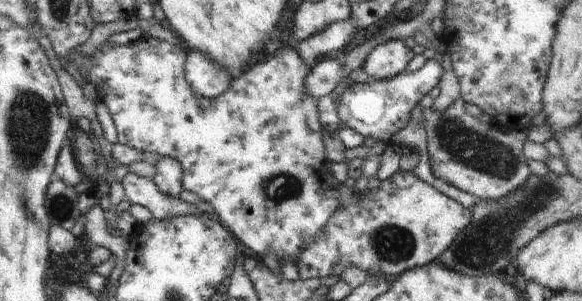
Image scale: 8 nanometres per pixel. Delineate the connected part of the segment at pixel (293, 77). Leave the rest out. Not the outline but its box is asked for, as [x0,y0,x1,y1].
[68,37,343,263]

